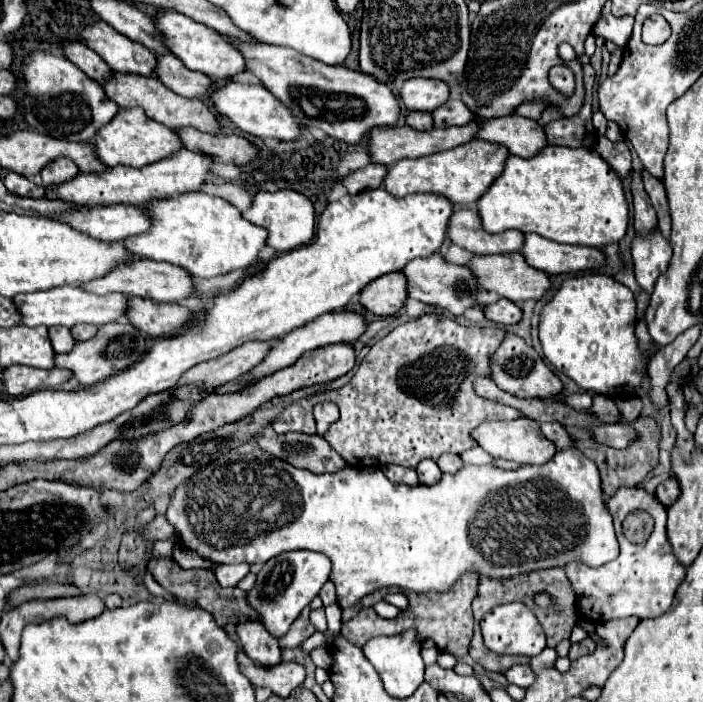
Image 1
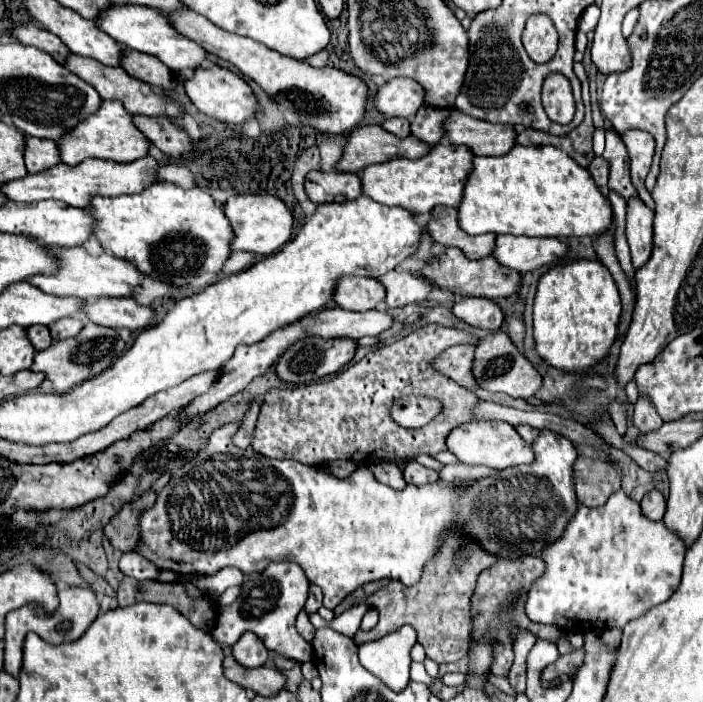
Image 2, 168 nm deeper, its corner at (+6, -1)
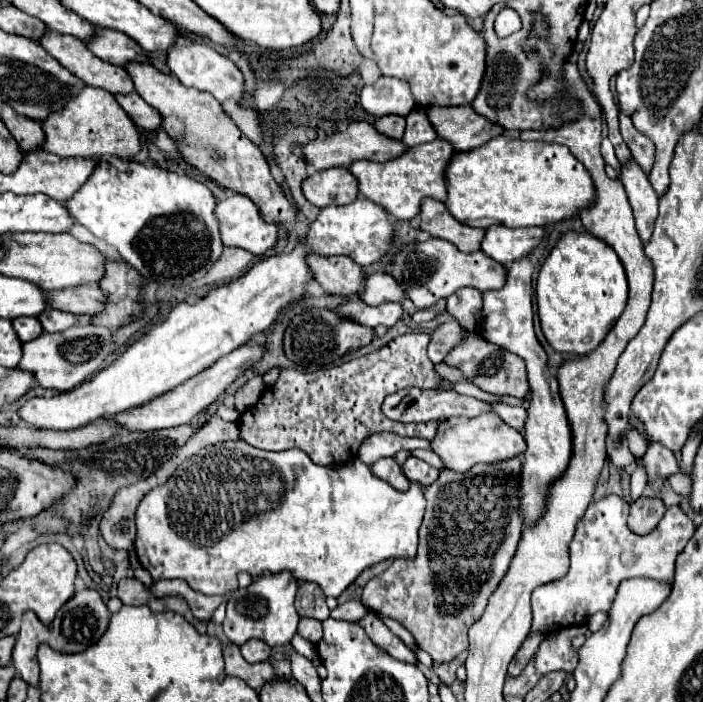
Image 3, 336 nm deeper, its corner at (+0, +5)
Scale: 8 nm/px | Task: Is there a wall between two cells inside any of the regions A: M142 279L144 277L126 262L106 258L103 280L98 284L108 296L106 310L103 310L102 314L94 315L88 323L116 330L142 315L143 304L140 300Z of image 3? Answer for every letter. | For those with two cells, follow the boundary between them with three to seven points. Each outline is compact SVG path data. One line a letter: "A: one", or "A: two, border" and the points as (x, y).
A: one

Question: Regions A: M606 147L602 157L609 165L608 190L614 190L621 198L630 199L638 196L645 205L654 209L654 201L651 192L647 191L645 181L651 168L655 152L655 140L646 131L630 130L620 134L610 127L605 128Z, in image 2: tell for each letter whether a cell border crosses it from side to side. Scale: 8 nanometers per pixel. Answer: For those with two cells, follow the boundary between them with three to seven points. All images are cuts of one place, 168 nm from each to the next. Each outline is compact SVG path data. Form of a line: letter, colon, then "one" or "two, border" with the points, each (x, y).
A: two, border (621, 134), (620, 137), (629, 160), (630, 183), (638, 195)

